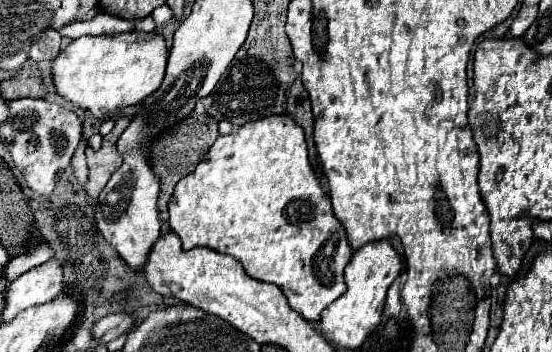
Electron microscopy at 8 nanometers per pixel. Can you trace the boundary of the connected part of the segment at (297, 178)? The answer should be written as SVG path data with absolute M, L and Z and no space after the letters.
M264 117L260 121L244 123L242 127L238 127L236 133L220 135L216 139L216 143L212 145L212 149L208 151L208 155L196 167L196 171L186 175L184 179L180 179L180 183L176 185L174 195L170 199L170 205L168 205L168 213L170 213L170 227L182 239L182 247L186 251L192 249L192 247L208 247L208 249L214 249L218 253L226 253L226 255L236 257L244 265L244 269L246 269L246 273L250 277L254 277L258 281L264 281L264 283L278 285L282 289L282 293L286 295L288 305L294 311L298 311L310 323L316 323L320 319L322 309L326 305L330 305L332 301L336 301L344 293L344 289L346 289L346 285L344 285L344 267L352 259L354 251L348 245L348 237L346 237L344 225L340 225L340 221L332 213L332 203L330 203L328 193L322 189L322 185L320 185L320 181L316 177L316 171L310 165L308 145L306 145L306 139L304 139L304 129L296 121L292 121L292 117Z

